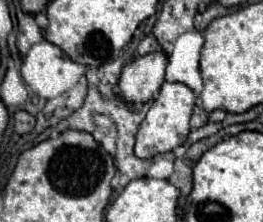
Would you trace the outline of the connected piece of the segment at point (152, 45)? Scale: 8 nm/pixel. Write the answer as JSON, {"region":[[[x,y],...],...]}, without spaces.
{"region":[[[146,35],[142,41],[140,41],[140,45],[138,45],[138,49],[136,49],[136,55],[148,55],[150,51],[158,51],[160,49],[160,43],[154,39],[154,35]]]}

